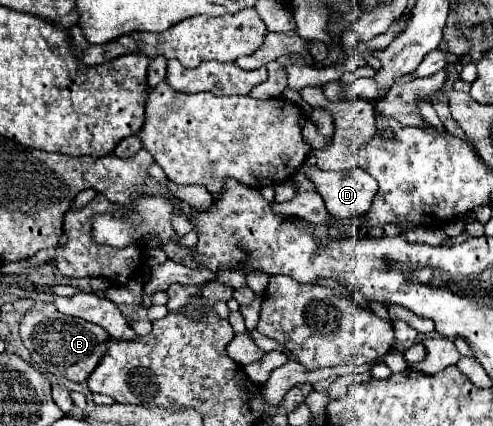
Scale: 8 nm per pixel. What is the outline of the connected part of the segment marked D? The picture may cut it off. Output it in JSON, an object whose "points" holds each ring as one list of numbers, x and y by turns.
{"points":[[304,164,300,171,312,178,334,218,348,220,364,216,378,192,376,180,359,167,340,172,322,172]]}

